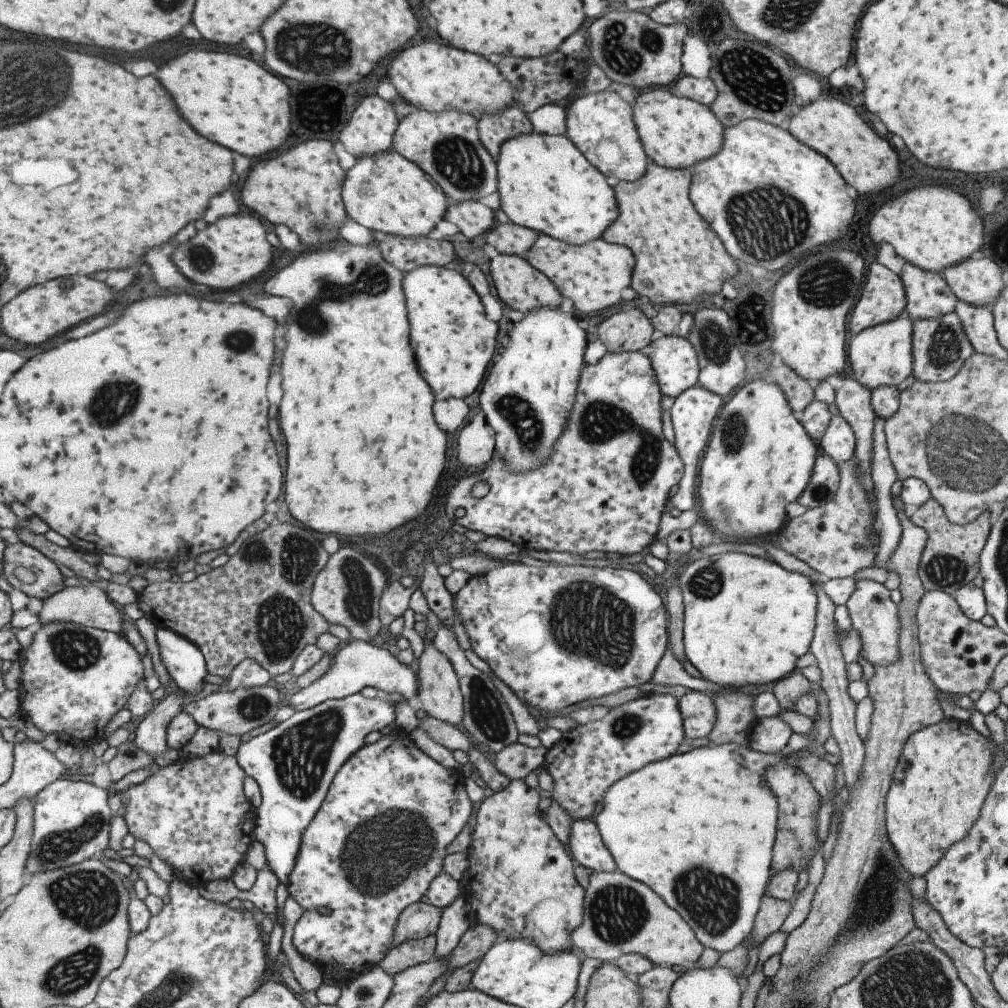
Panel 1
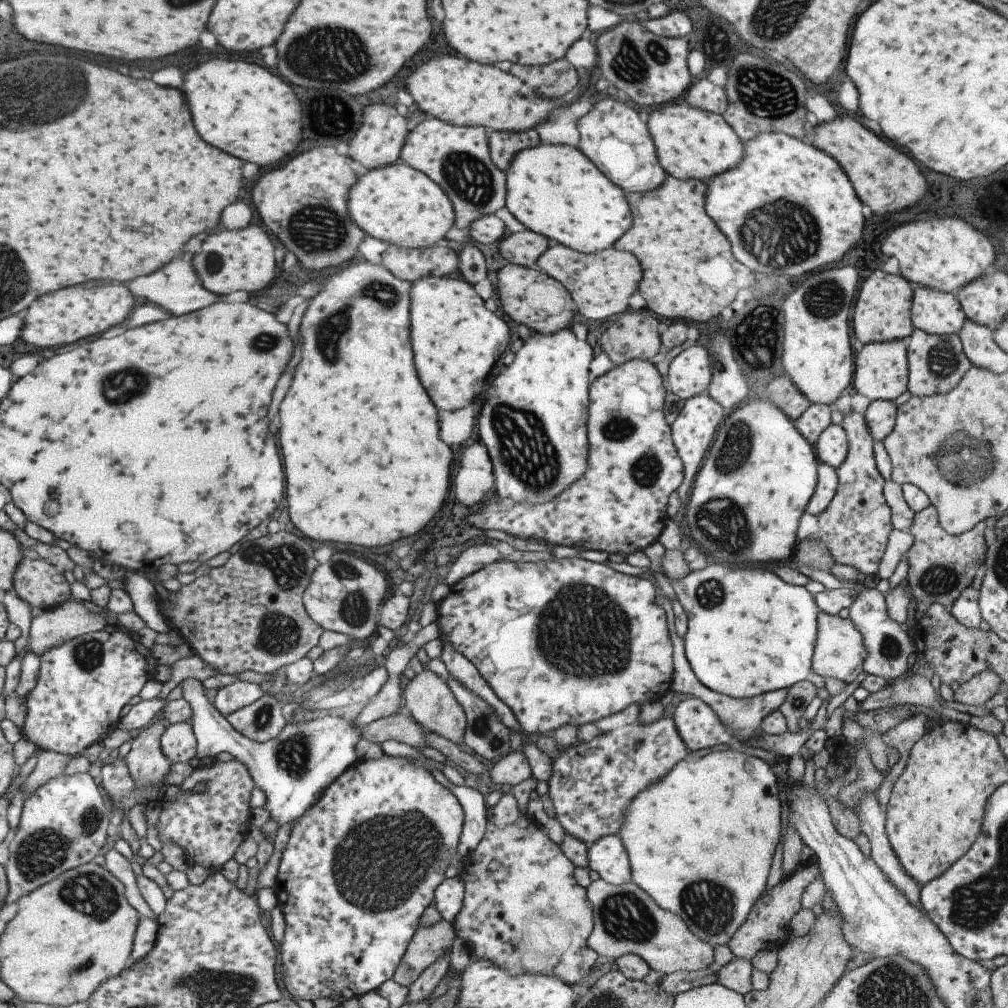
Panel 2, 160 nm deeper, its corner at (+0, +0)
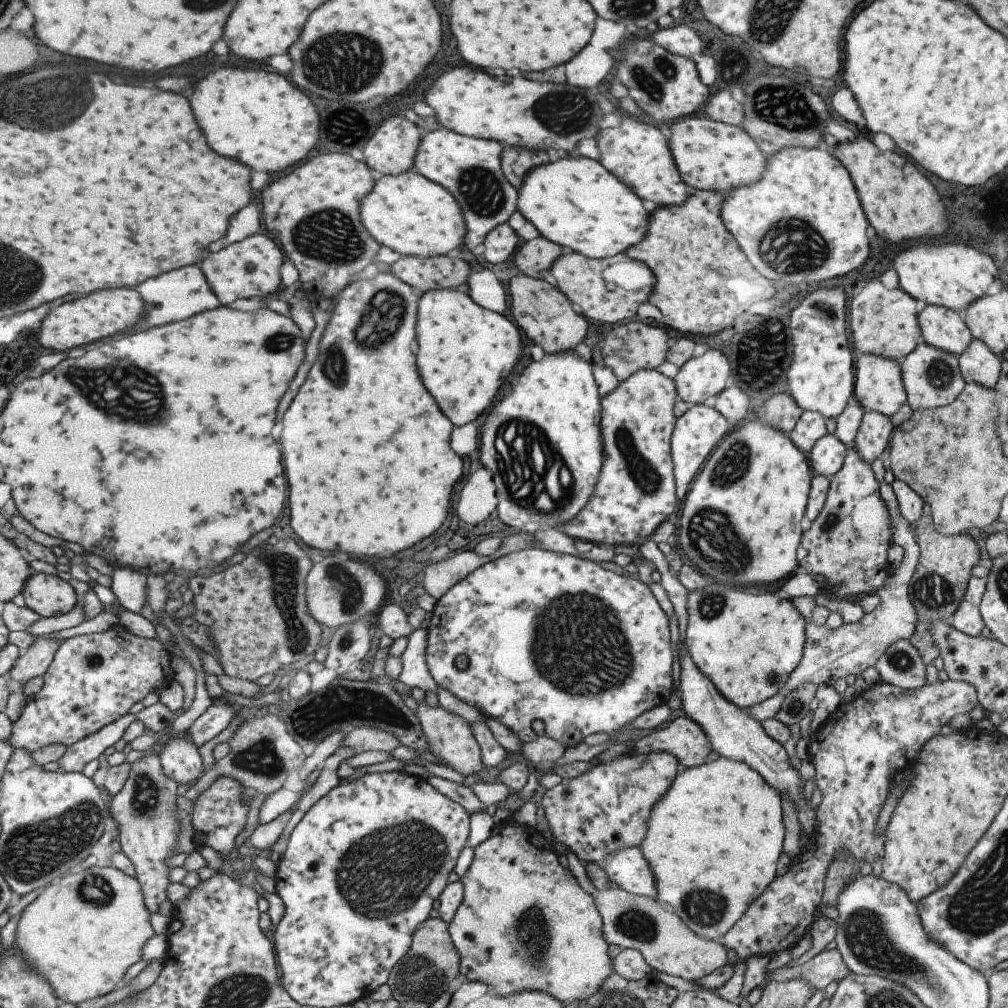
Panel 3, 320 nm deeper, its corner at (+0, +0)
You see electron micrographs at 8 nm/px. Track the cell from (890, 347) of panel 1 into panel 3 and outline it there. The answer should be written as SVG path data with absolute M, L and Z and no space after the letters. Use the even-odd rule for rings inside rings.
M862 354L855 360L855 376L853 384L853 395L855 399L865 408L865 411L879 412L883 416L893 416L903 404L906 404L905 390L901 381L901 370L899 361L891 358L883 358L875 354Z

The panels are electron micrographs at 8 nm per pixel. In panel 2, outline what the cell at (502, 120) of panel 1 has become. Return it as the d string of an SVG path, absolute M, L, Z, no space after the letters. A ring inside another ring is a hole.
M528 129L520 133L487 131L487 142L492 163L505 172L519 151L536 147L540 140L535 129Z

